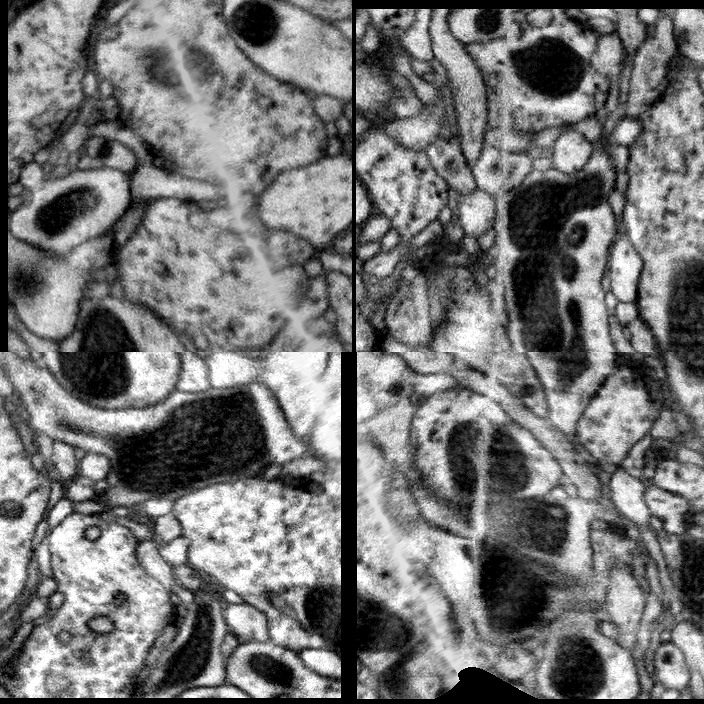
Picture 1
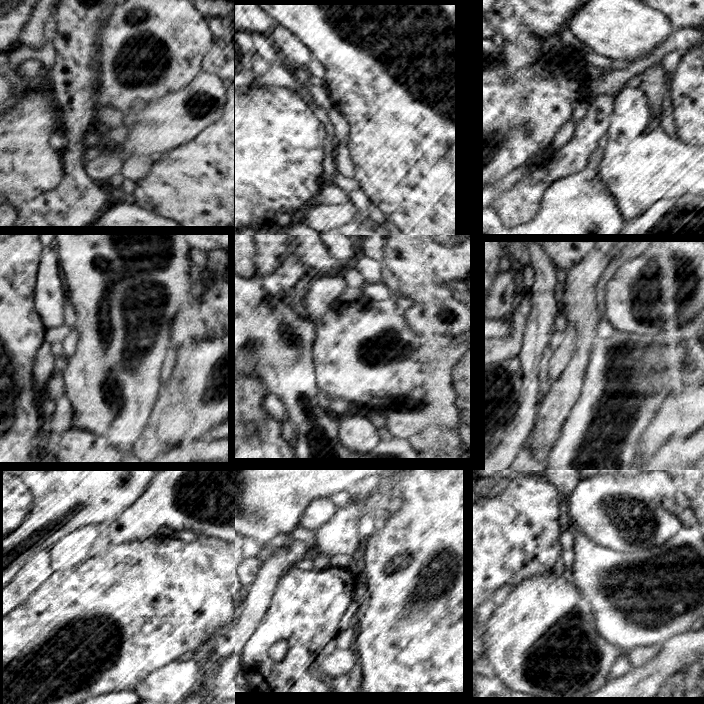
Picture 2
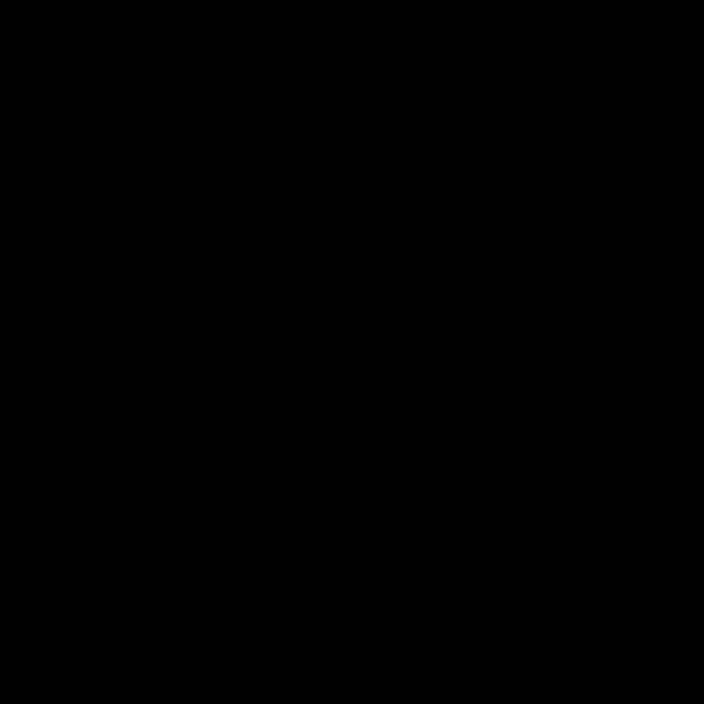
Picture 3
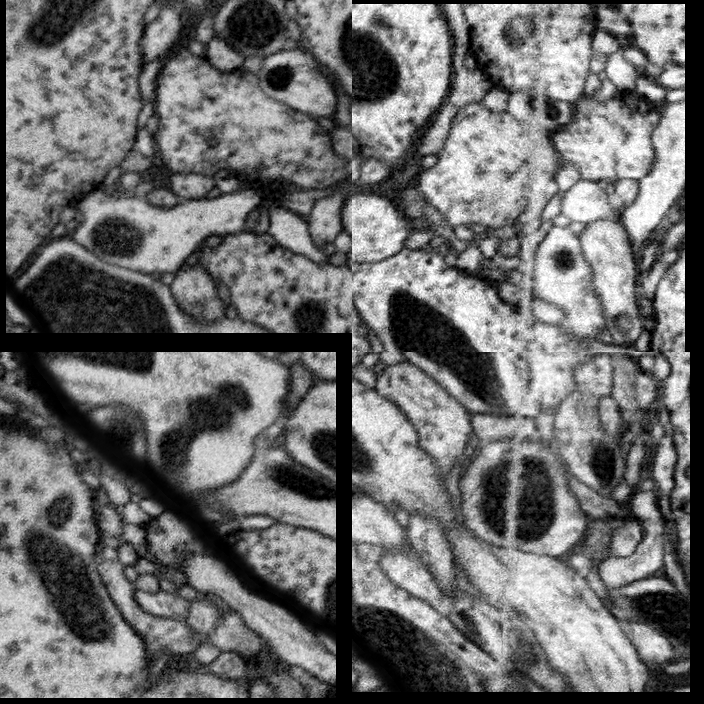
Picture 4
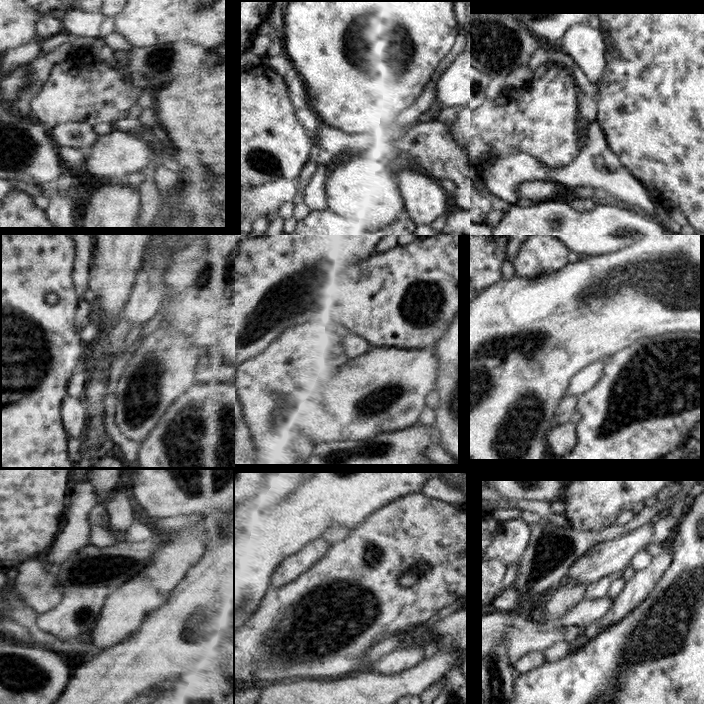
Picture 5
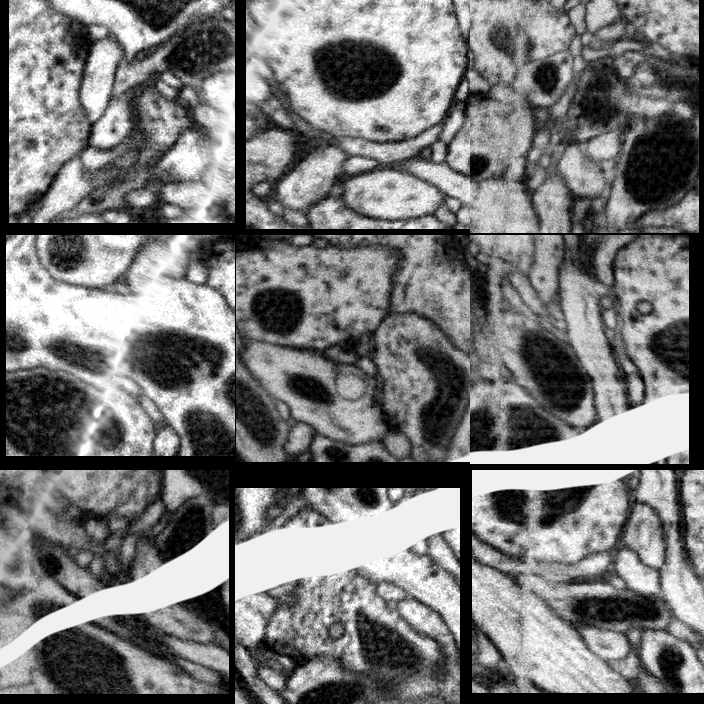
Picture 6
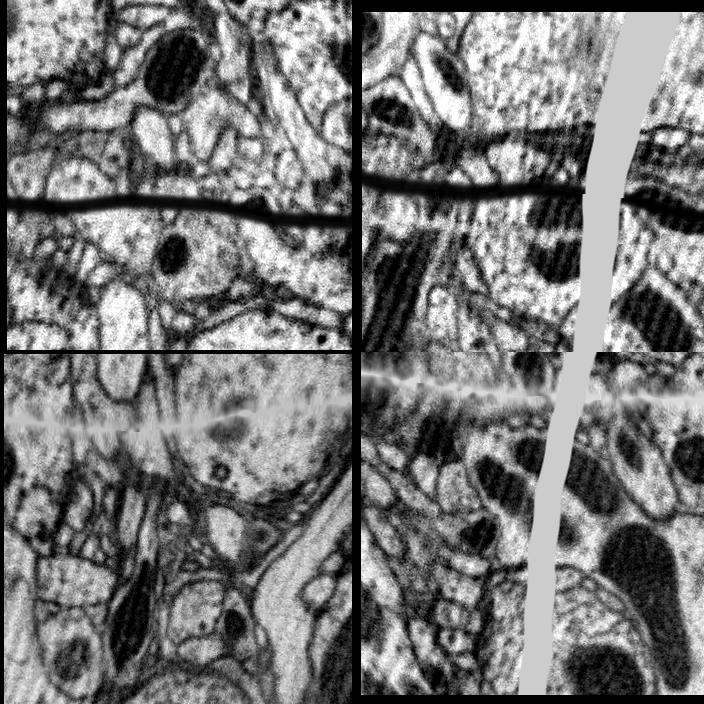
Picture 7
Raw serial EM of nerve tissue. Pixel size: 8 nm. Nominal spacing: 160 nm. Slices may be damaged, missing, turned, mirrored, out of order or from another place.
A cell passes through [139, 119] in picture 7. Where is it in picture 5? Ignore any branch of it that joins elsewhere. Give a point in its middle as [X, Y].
[114, 154]

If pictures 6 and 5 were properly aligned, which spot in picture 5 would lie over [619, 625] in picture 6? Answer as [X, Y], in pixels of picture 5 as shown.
[132, 578]

